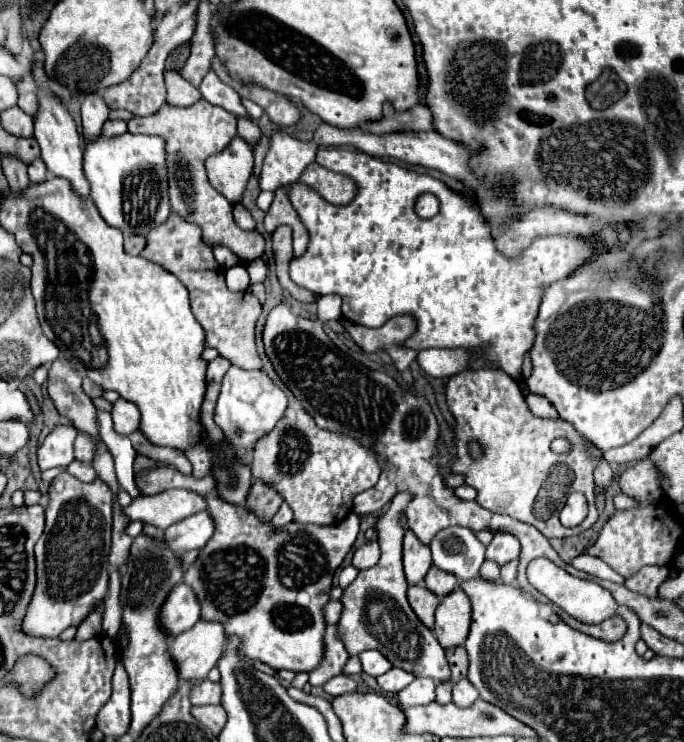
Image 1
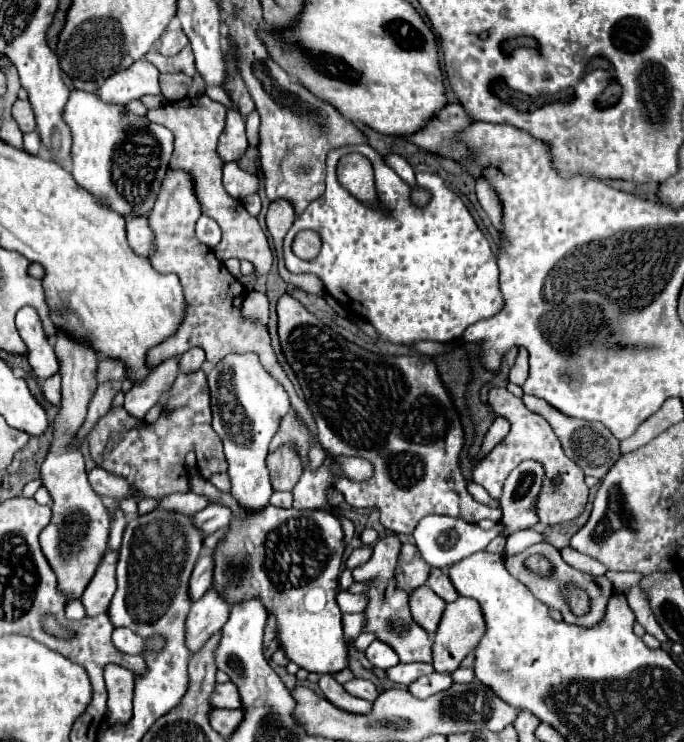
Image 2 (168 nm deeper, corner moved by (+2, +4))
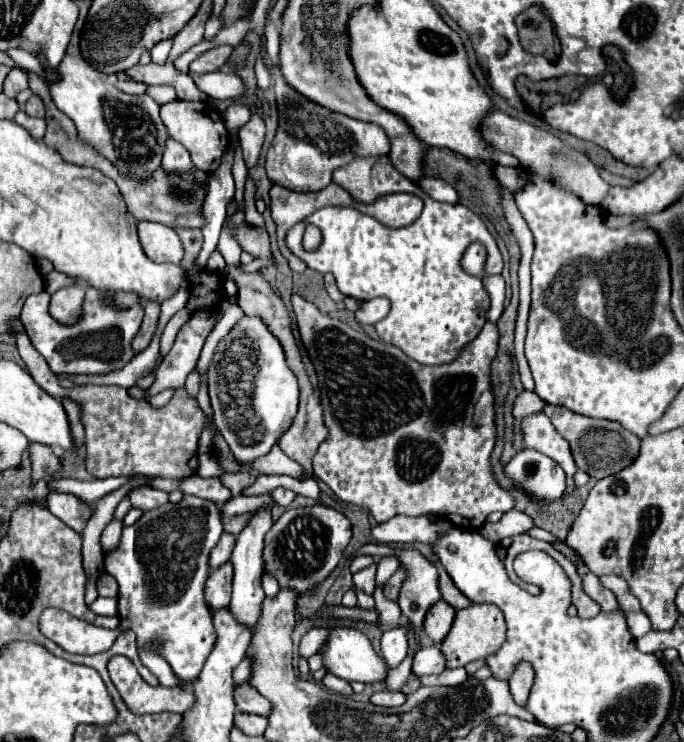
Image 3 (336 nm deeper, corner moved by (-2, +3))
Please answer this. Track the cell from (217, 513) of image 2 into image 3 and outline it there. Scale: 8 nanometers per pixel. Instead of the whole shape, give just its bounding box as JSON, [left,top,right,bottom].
[219,495,273,519]

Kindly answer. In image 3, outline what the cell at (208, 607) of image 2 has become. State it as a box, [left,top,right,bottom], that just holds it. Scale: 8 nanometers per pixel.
[205,563,233,611]

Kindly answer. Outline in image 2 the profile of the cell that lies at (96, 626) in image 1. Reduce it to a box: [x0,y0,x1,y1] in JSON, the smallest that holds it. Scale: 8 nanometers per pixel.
[81,548,119,616]

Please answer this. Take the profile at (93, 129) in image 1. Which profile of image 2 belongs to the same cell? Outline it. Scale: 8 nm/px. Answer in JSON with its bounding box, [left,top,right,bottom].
[97,60,159,104]

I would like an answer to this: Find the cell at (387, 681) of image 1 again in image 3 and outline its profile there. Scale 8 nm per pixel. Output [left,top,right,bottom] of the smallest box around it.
[413,645,445,677]

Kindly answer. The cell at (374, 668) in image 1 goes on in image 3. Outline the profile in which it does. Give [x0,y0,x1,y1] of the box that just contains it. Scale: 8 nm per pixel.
[381,627,407,667]

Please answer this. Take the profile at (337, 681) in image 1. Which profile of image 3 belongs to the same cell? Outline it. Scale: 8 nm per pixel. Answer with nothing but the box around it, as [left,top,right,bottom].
[371,691,405,707]

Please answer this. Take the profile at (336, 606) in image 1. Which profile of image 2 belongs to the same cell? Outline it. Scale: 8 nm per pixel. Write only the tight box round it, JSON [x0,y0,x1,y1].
[337,592,369,614]

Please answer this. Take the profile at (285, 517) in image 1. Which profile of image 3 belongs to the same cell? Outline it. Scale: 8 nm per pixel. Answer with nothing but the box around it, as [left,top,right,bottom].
[271,489,295,507]

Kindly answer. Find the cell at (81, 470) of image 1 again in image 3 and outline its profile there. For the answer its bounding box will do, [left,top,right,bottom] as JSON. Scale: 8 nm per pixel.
[127,487,167,511]

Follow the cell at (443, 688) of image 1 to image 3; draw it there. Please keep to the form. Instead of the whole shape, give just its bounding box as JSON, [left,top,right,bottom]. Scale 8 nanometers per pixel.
[439,605,507,669]

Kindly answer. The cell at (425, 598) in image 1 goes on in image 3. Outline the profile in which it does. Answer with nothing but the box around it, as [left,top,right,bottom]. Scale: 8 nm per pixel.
[423,601,455,645]

